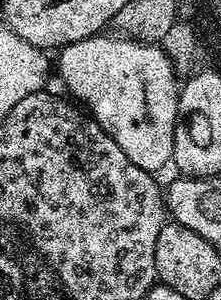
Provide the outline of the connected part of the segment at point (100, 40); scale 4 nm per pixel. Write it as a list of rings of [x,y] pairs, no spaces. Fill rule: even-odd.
[[[121,33],[109,34],[92,35],[60,48],[58,55],[61,56],[55,59],[56,74],[57,71],[61,74],[66,89],[70,91],[68,94],[109,134],[111,141],[127,153],[130,161],[135,161],[135,165],[144,171],[157,171],[159,165],[167,165],[173,157],[179,94],[179,78],[173,72],[176,71],[175,65],[160,46],[142,43],[140,39],[130,39]]]

